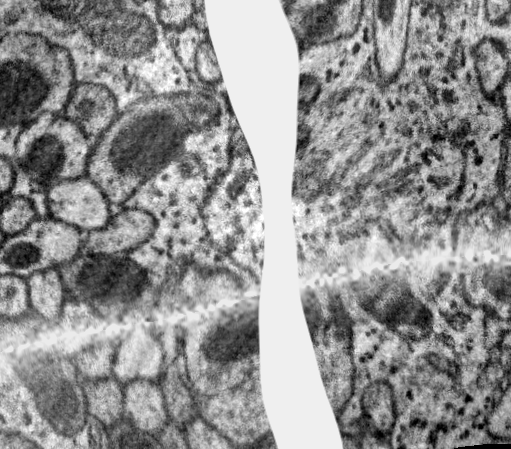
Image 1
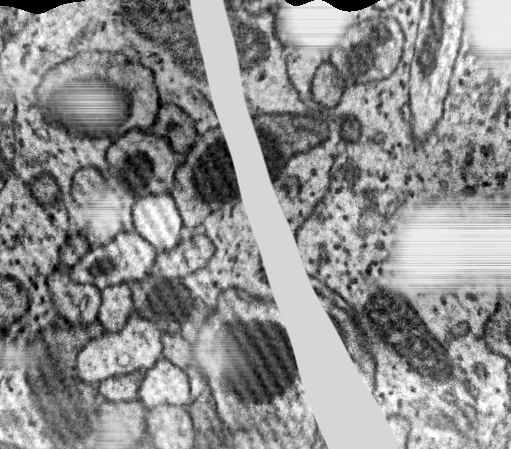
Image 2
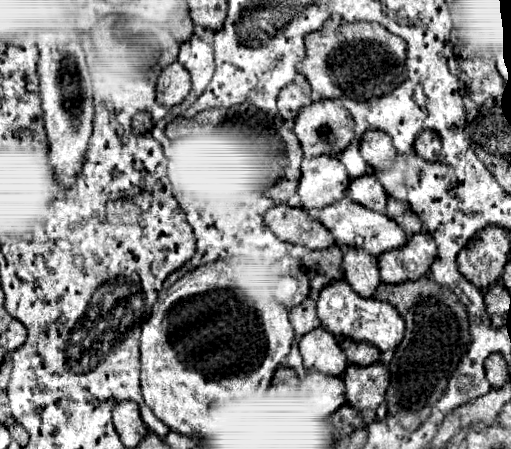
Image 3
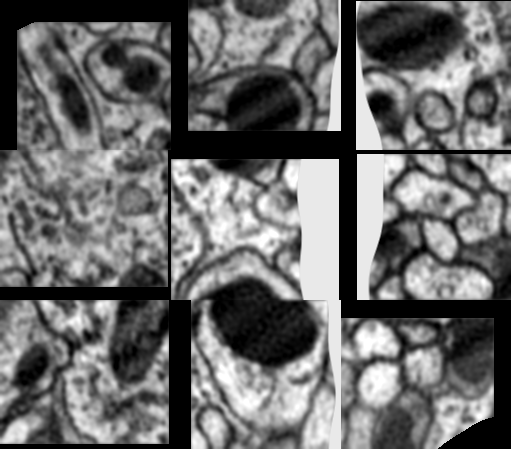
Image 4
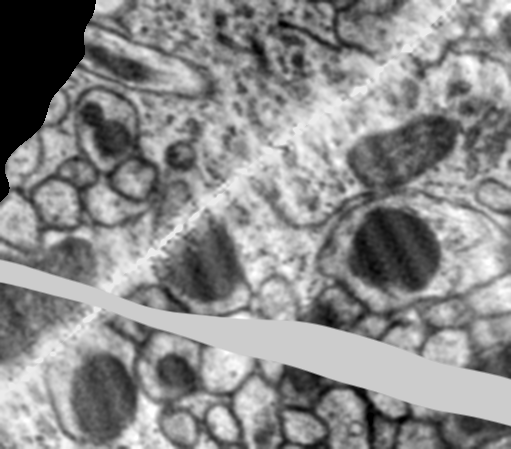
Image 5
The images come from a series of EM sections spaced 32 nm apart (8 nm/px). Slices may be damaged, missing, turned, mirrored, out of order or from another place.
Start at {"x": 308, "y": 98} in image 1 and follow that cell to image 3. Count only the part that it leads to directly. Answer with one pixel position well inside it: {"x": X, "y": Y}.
{"x": 141, "y": 124}

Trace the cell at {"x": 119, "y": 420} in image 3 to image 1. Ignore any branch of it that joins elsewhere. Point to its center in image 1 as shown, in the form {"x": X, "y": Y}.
{"x": 378, "y": 403}

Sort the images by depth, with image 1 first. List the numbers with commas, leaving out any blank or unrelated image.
1, 2, 5, 4, 3

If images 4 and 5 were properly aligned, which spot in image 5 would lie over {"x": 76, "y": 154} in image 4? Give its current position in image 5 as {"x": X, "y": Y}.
{"x": 222, "y": 88}

